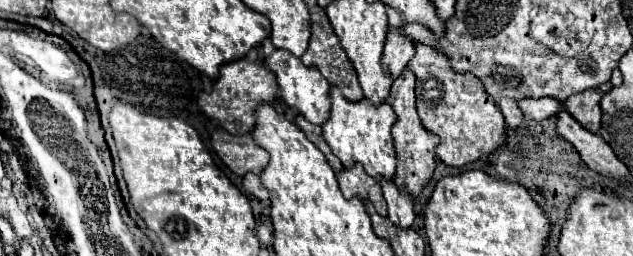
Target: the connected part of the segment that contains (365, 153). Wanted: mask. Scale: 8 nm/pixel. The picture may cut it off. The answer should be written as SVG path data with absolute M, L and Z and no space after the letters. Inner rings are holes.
M330 87L330 117L322 123L322 133L330 149L338 155L344 167L352 167L354 163L362 163L364 171L376 179L394 177L394 167L396 167L396 157L394 157L394 139L392 139L392 125L396 123L396 113L392 105L380 101L372 103L368 99L362 101L348 101L346 97L340 95L338 87Z

